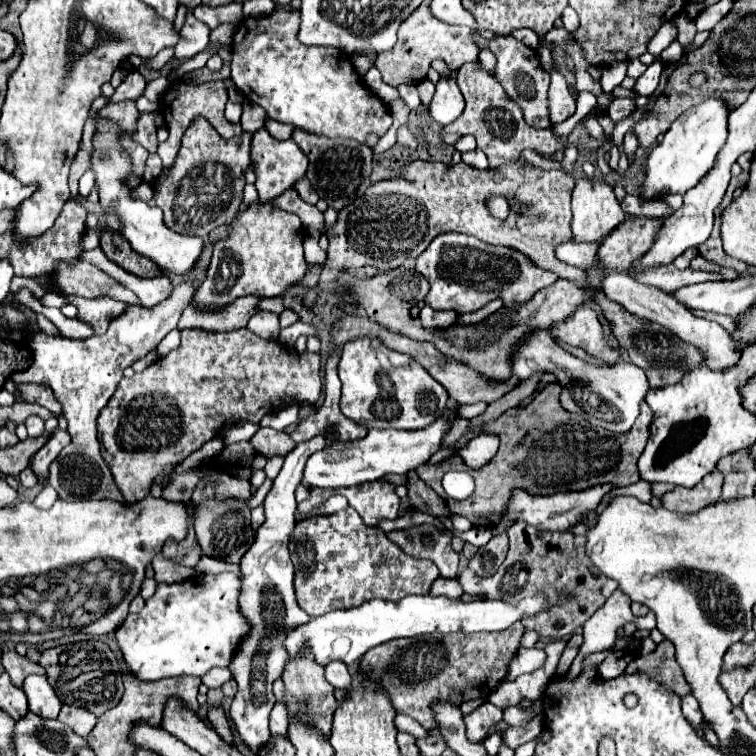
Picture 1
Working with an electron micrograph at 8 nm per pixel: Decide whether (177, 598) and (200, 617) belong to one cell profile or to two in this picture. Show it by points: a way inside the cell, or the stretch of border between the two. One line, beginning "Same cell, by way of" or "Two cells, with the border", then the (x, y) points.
Same cell, by way of (192, 605)

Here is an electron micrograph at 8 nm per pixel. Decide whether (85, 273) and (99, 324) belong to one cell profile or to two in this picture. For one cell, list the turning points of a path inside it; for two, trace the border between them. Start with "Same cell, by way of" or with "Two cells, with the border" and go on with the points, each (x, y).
Two cells, with the border (68, 296), (81, 296), (81, 298), (89, 299), (98, 299), (99, 297), (102, 297)

